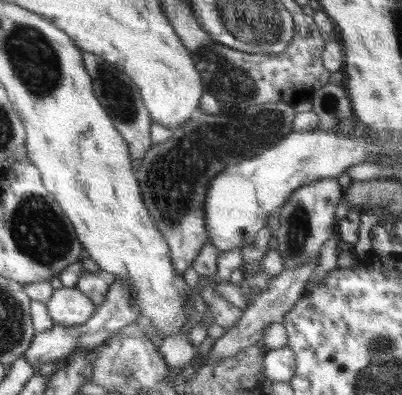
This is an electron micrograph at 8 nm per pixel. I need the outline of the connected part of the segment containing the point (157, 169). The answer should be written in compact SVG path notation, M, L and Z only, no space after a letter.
M284 102L253 105L241 114L208 115L200 112L174 129L168 141L146 151L140 167L135 169L136 180L140 183L144 208L148 209L168 244L172 268L176 269L178 276L182 277L193 266L200 250L209 241L204 200L210 182L229 166L259 154L292 133L296 114L293 105Z

